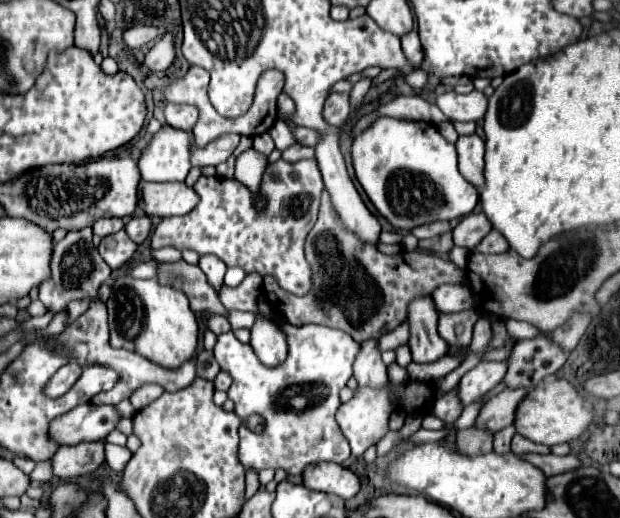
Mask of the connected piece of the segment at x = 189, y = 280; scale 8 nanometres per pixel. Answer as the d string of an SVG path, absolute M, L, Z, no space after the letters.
M185 260L175 262L175 264L161 264L157 278L161 280L161 284L169 284L185 292L185 296L191 302L191 310L195 314L199 314L201 310L209 310L213 314L227 316L225 306L219 302L215 290L209 286L199 266L191 266Z

